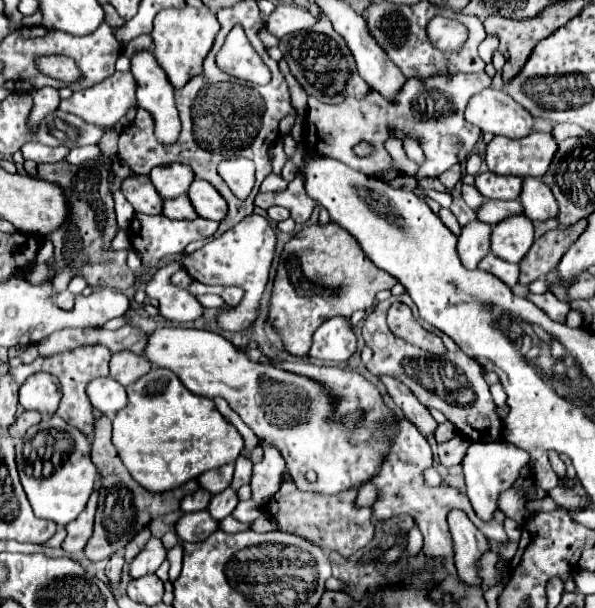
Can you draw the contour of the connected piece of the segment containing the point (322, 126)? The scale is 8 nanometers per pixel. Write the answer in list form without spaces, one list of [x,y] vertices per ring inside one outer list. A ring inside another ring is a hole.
[[[456,74],[456,76],[434,76],[428,80],[414,80],[410,78],[406,82],[406,88],[402,88],[402,94],[398,96],[398,104],[388,104],[382,96],[378,96],[374,90],[370,92],[370,98],[358,102],[346,98],[340,104],[328,106],[318,102],[316,98],[308,98],[308,112],[306,112],[306,146],[316,150],[316,154],[326,154],[328,158],[338,158],[340,162],[348,162],[350,168],[362,170],[364,174],[374,176],[380,170],[398,166],[392,162],[390,154],[384,150],[384,140],[388,140],[388,126],[394,126],[398,130],[404,130],[408,136],[420,142],[426,162],[420,164],[418,180],[426,176],[440,176],[450,166],[464,162],[478,136],[480,130],[470,124],[464,118],[464,108],[468,100],[490,86],[488,74]],[[366,142],[374,150],[366,158],[360,158],[354,154],[354,146]]]

